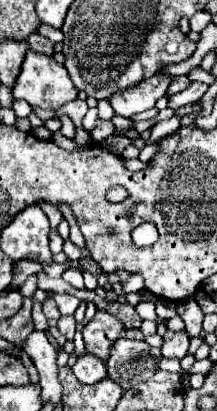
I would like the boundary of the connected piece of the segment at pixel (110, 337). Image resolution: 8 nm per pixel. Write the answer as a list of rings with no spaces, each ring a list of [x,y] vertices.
[[[97,311],[95,317],[89,321],[89,325],[83,329],[85,349],[89,353],[95,353],[101,361],[107,361],[107,353],[111,345],[115,343],[115,339],[123,335],[123,331],[125,329],[119,323],[119,319],[115,319],[105,311]]]

